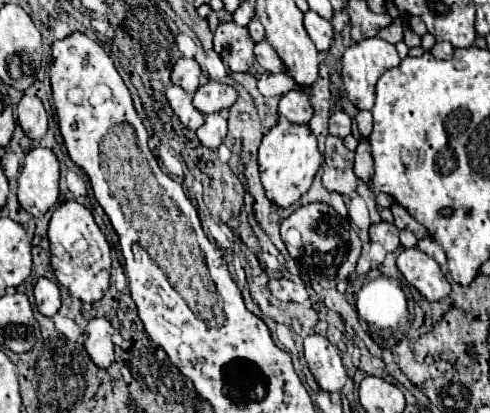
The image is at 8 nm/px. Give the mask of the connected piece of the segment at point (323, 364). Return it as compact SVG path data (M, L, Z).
M313 333L305 337L305 359L309 371L313 373L317 385L327 393L341 391L347 381L347 373L339 353L339 349L321 335Z

